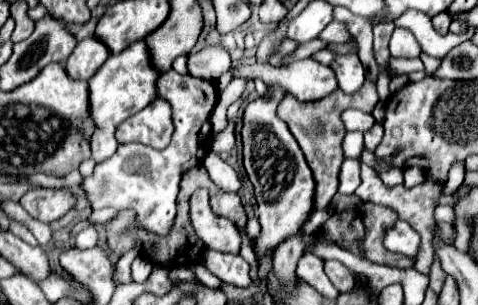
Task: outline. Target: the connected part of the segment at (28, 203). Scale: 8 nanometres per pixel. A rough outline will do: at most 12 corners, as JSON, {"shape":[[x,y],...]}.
{"shape":[[31,188],[21,206],[41,222],[65,216],[77,198],[69,190]]}

